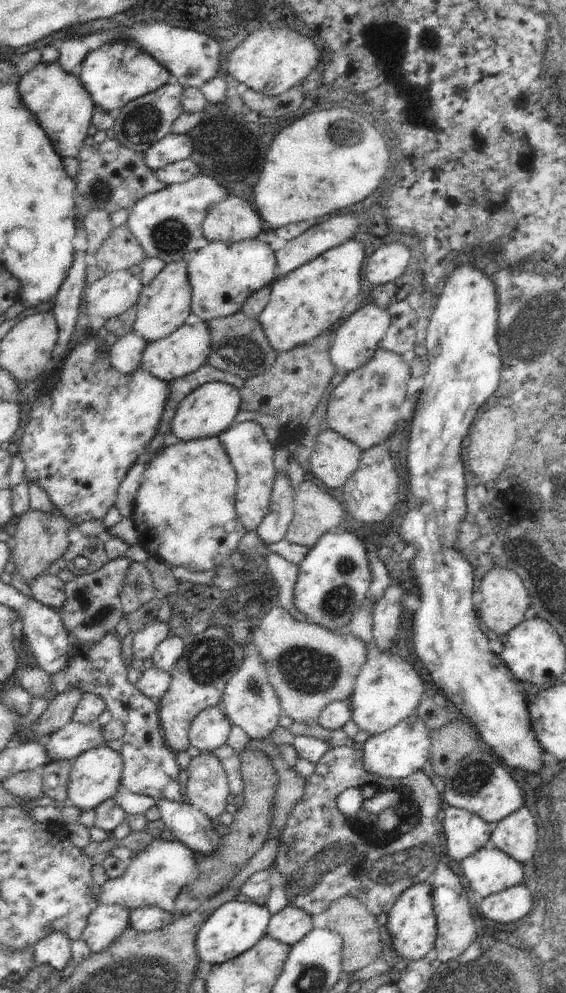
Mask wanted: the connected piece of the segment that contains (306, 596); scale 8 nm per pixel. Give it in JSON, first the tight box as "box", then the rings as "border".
{"box":[294,531,372,632],"border":[[[329,531],[298,563],[299,574],[294,586],[294,608],[298,617],[318,624],[330,632],[347,627],[360,610],[372,582],[366,544],[352,532]]]}

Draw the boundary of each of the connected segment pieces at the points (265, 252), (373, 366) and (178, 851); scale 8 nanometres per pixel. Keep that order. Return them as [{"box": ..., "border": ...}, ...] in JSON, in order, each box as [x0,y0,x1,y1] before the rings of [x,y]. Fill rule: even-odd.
[{"box":[188,239,276,322],"border":[[[258,239],[232,243],[209,242],[192,253],[188,262],[191,313],[203,322],[236,314],[252,294],[276,281],[276,264],[276,254],[270,248],[270,243]]]},{"box":[327,349,411,451],"border":[[[377,349],[366,365],[346,374],[332,392],[327,407],[327,429],[350,440],[362,451],[386,442],[398,428],[400,406],[407,398],[407,386],[411,378],[410,366],[402,355]]]},{"box":[97,838,198,911],"border":[[[154,838],[142,852],[134,854],[133,860],[129,863],[130,868],[124,877],[109,879],[102,884],[100,894],[97,896],[98,905],[124,903],[131,909],[140,908],[144,904],[172,911],[180,890],[198,878],[194,851],[177,839]]]}]

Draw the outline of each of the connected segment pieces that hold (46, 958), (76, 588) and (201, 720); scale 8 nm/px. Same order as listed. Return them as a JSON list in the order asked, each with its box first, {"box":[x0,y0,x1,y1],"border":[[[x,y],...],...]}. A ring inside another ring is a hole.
[{"box":[34,930,71,973],"border":[[[56,930],[42,938],[34,946],[34,962],[37,966],[48,964],[54,972],[61,973],[71,959],[71,941],[64,932]]]},{"box":[59,557,132,646],"border":[[[127,557],[109,561],[97,572],[81,575],[72,582],[66,583],[64,588],[64,604],[59,609],[65,630],[74,636],[80,644],[90,646],[94,642],[100,642],[110,630],[114,630],[124,616],[122,611],[121,591],[130,570],[132,560]]]},{"box":[190,706,231,753],"border":[[[220,706],[208,707],[194,718],[190,726],[190,746],[196,747],[202,753],[213,753],[227,744],[231,726]]]}]

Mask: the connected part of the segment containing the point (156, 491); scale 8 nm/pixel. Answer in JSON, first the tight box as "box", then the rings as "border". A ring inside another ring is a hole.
{"box":[132,438,246,572],"border":[[[216,438],[179,441],[166,446],[158,456],[154,456],[142,476],[132,519],[138,532],[138,544],[150,557],[168,564],[171,568],[188,568],[190,572],[206,572],[223,564],[232,557],[246,528],[236,515],[235,501],[237,475],[230,458]]]}

